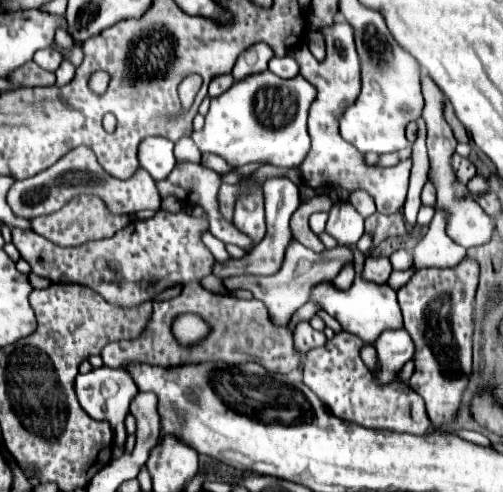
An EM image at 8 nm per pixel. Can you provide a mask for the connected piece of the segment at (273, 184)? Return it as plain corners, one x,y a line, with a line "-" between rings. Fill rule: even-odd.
270,178
264,182
264,196
266,196
266,238
262,240
262,244
258,244
248,256
240,258
240,260
228,260
228,262
216,262
212,268
212,274
218,278
226,278
226,276
238,276
238,274
274,274
282,268
284,262
284,252
288,248
288,242
292,238
290,232
290,216
296,212
296,208
300,206
300,194
296,184
290,178

